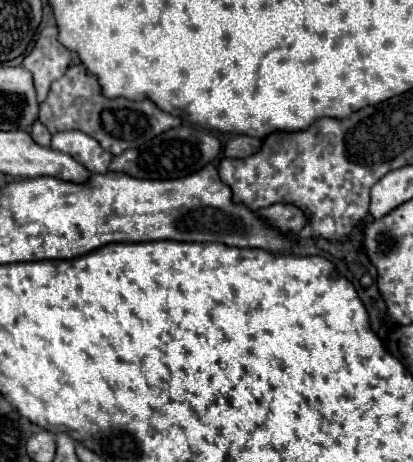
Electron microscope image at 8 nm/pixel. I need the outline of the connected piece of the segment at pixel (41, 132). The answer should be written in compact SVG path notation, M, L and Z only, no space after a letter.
M35 122L35 124L33 124L31 138L33 138L37 144L41 144L41 146L49 146L49 142L51 142L51 134L49 134L49 130L47 130L41 122Z

